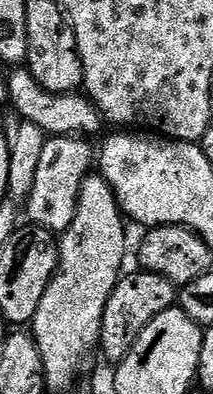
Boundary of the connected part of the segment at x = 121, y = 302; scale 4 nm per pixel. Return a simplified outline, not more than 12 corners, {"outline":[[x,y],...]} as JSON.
{"outline":[[156,273],[123,276],[101,321],[100,353],[124,361],[178,289]]}

